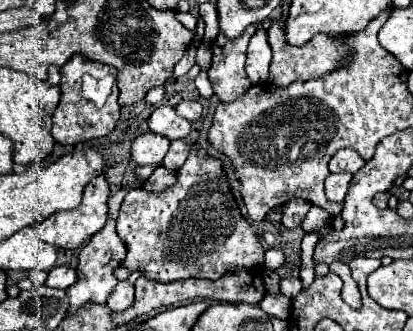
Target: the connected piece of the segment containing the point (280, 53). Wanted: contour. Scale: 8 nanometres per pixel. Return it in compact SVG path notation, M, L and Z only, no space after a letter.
M273 22L268 32L268 43L273 50L273 60L271 60L271 82L275 86L289 86L295 80L311 80L311 78L319 78L327 72L337 70L339 66L343 66L351 54L353 48L349 48L349 44L345 44L343 40L337 42L337 38L325 36L325 34L317 34L317 38L313 38L313 42L307 42L305 46L297 48L297 46L289 46L285 42L285 34L283 34L283 26L279 22Z

